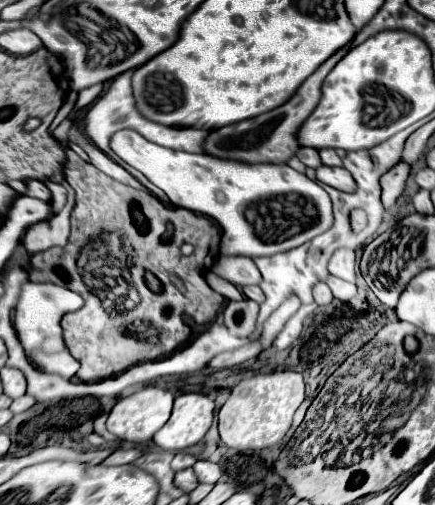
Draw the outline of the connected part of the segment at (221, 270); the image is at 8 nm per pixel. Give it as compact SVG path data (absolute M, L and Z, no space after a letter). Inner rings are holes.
M223 257L219 259L217 267L213 269L217 275L223 279L231 281L235 287L243 289L245 285L259 285L261 283L261 273L253 259L249 257Z

